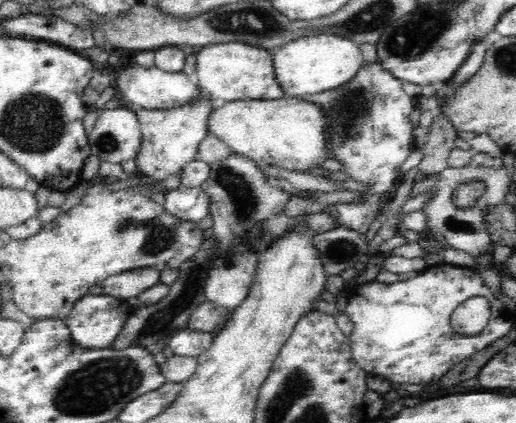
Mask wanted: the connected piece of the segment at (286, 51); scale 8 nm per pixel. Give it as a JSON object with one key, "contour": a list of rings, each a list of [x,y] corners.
{"contour":[[[310,35],[290,40],[277,48],[273,55],[273,70],[277,82],[290,97],[316,95],[330,88],[340,87],[362,67],[363,59],[358,46],[359,43],[348,36],[338,35]]]}

